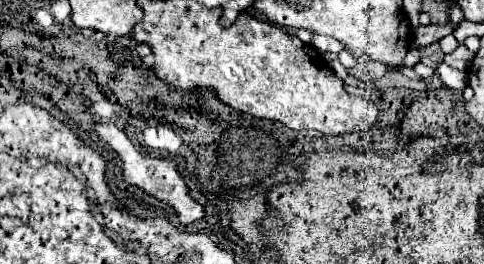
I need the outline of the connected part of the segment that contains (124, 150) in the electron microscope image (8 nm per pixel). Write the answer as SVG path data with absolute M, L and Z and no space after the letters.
M97 124L95 130L97 130L99 138L105 140L105 142L111 146L111 150L115 150L115 152L119 154L119 158L123 160L123 174L125 174L125 180L127 180L129 184L139 186L139 188L143 188L145 192L153 194L155 198L167 202L167 204L177 212L181 224L187 226L187 224L191 224L191 222L195 222L195 220L201 220L201 216L205 214L205 206L201 206L199 202L193 200L193 196L191 196L191 192L189 192L189 188L187 188L187 184L185 184L185 178L181 176L181 172L179 172L179 168L177 168L177 164L175 164L173 160L169 160L169 158L143 156L141 152L137 152L137 150L133 148L133 144L131 144L131 140L125 136L125 132L119 130L119 128L113 126L113 124Z

